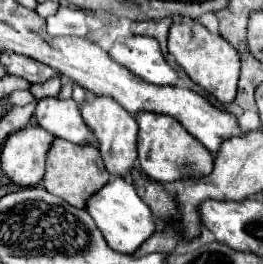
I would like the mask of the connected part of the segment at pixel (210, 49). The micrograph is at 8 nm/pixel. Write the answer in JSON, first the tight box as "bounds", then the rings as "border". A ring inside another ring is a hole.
{"bounds":[168,18,240,104],"border":[[[176,18],[168,32],[168,52],[174,56],[176,64],[186,70],[186,74],[200,84],[206,92],[210,92],[220,102],[228,104],[236,98],[236,86],[238,86],[238,74],[240,74],[240,56],[234,52],[234,48],[228,44],[226,38],[212,34],[206,26],[202,26],[198,20],[188,18]]]}

